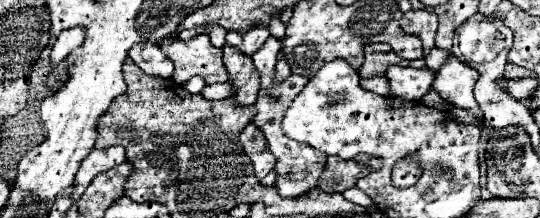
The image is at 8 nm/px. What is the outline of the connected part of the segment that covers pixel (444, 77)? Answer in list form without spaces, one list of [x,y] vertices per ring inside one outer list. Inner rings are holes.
[[[448,56],[448,60],[442,64],[442,68],[434,74],[432,88],[446,102],[450,102],[458,108],[474,110],[478,120],[482,122],[482,112],[474,100],[476,80],[478,80],[478,72],[474,68],[460,62],[456,56]]]

